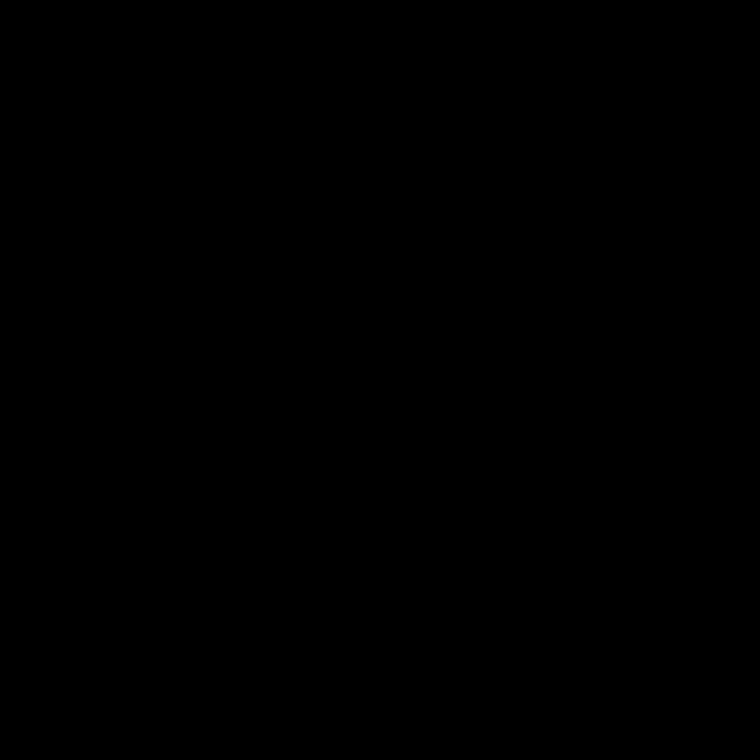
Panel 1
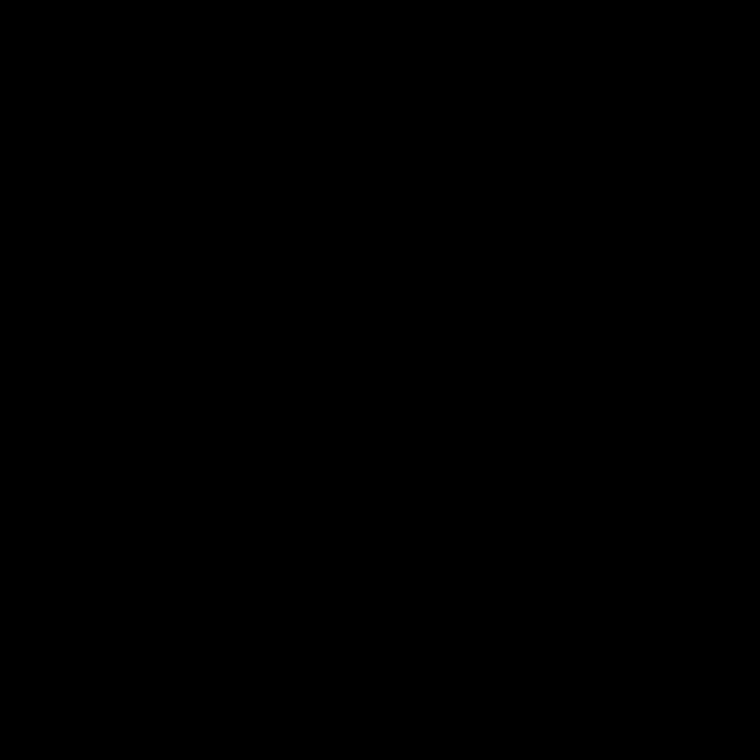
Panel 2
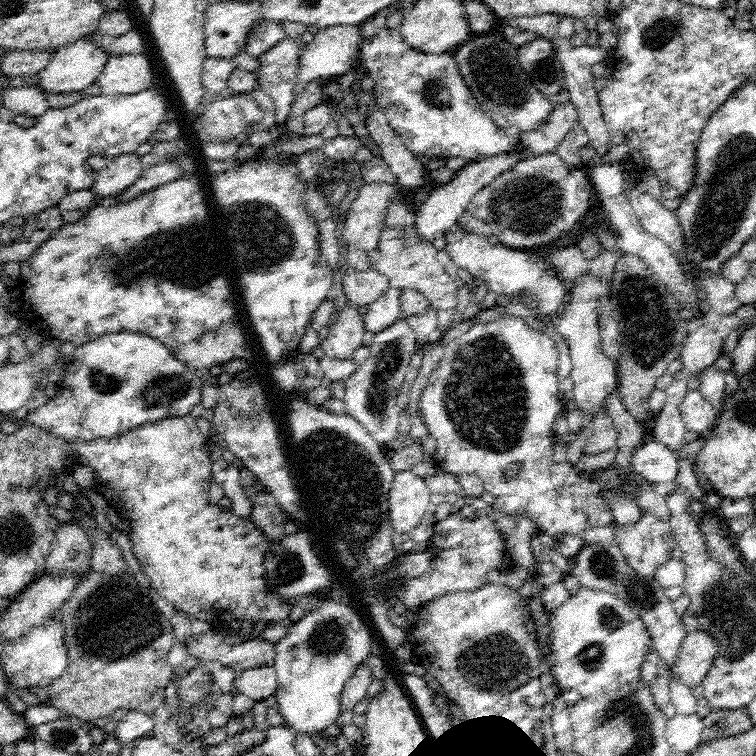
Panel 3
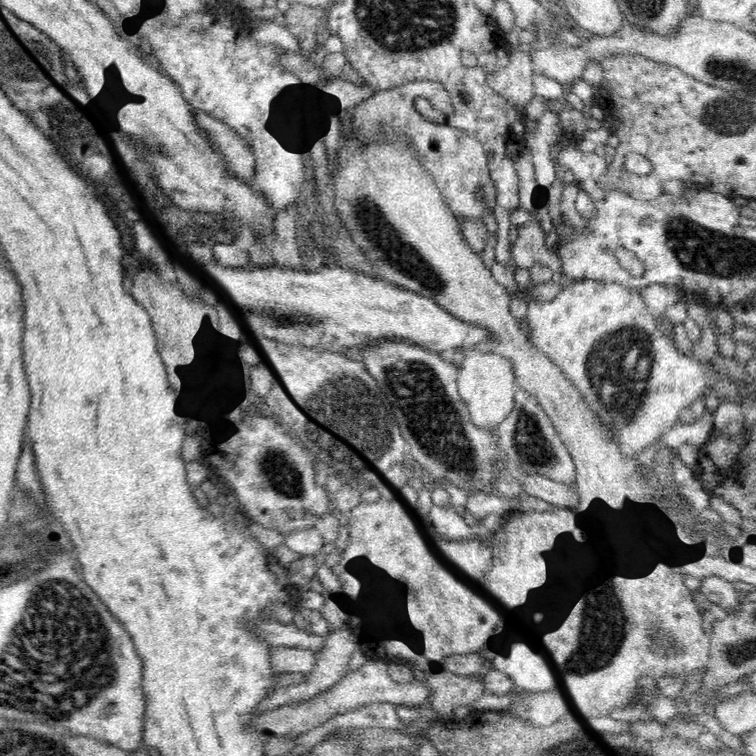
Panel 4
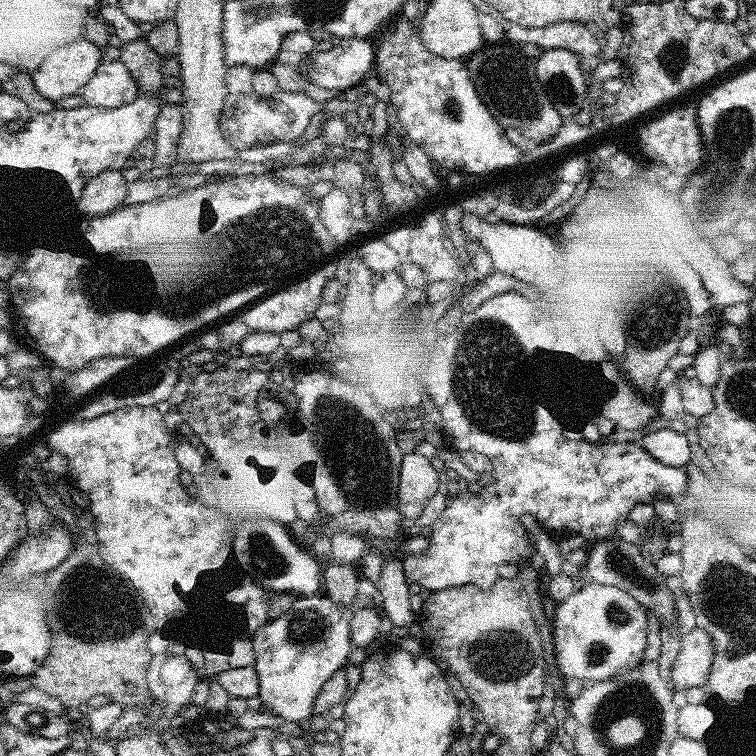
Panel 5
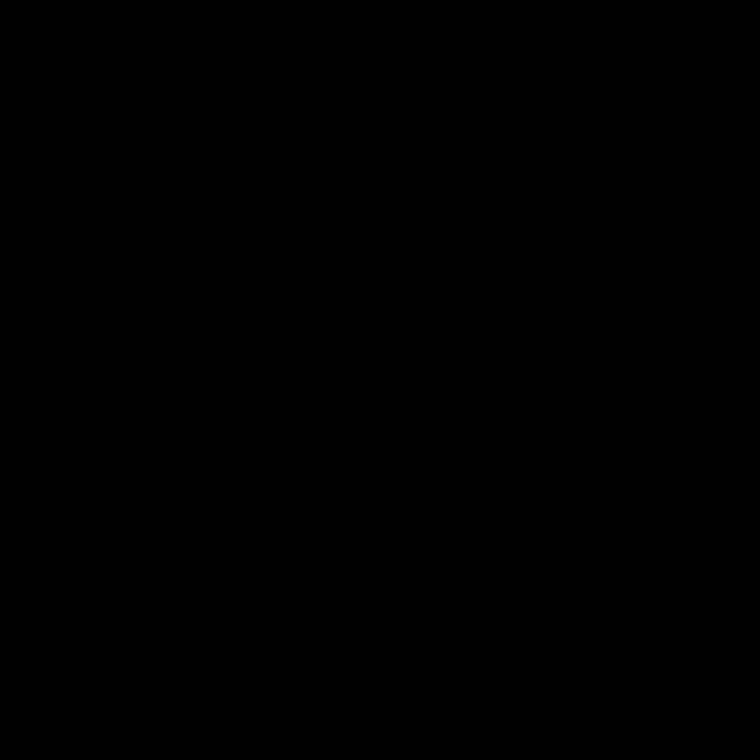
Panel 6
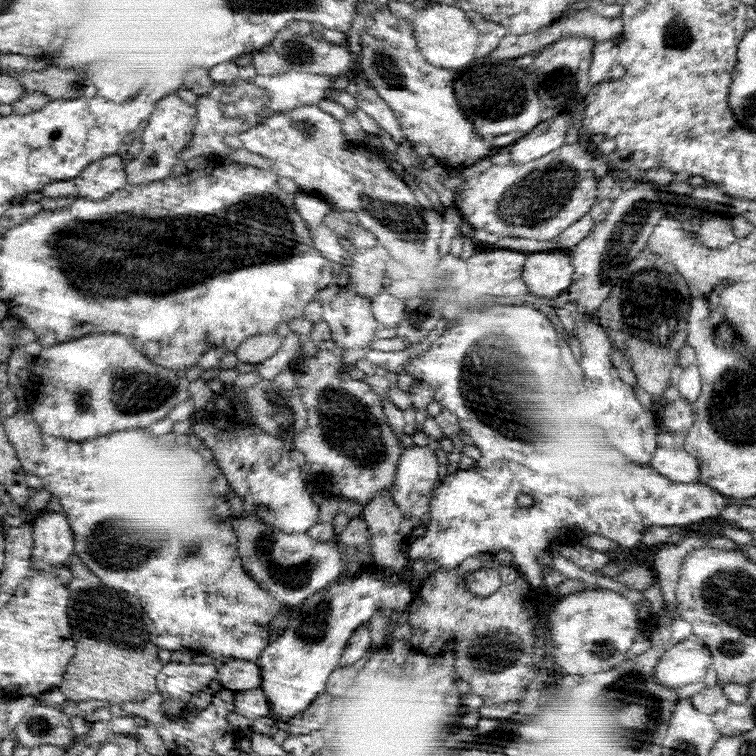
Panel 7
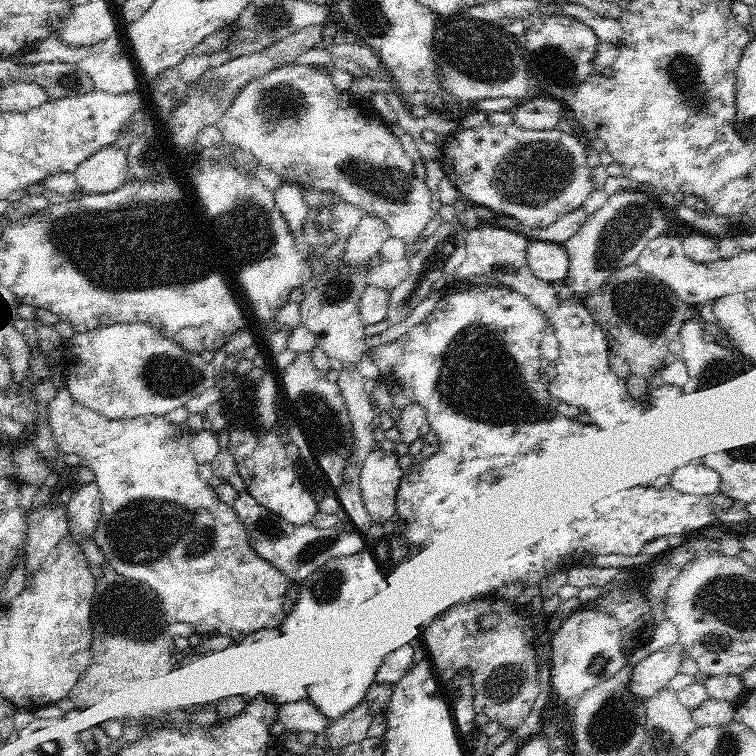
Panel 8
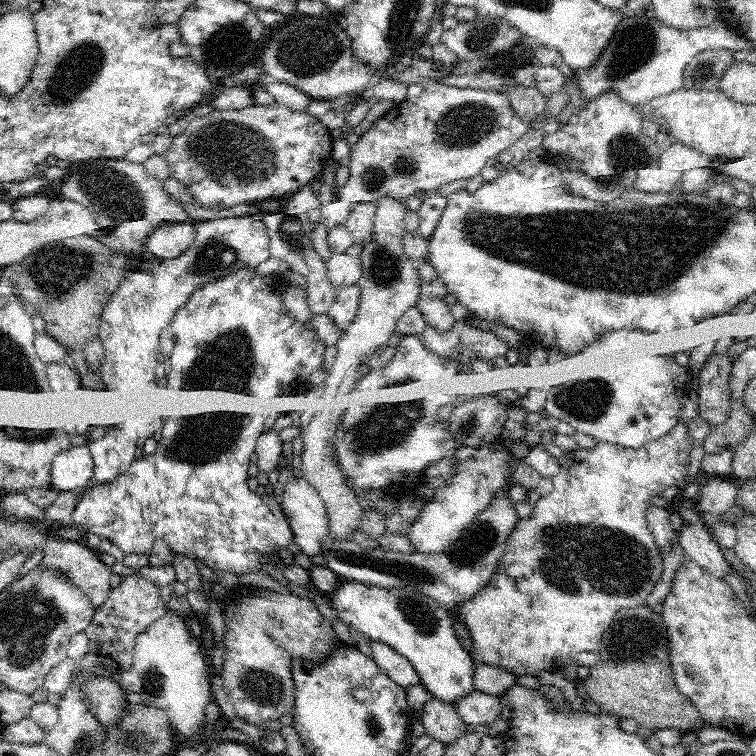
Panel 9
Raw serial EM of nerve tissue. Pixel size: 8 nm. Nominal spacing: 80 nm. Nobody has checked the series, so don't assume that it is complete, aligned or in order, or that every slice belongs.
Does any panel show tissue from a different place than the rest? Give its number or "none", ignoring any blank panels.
4

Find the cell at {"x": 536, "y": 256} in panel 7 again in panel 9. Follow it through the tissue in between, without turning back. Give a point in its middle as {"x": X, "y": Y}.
{"x": 168, "y": 242}

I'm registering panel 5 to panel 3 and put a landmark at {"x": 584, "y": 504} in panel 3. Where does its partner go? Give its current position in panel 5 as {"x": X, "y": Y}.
{"x": 591, "y": 492}

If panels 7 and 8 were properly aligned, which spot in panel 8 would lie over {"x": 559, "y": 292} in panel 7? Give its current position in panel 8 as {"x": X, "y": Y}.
{"x": 550, "y": 283}

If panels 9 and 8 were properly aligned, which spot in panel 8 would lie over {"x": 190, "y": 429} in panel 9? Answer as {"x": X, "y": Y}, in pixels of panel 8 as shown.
{"x": 511, "y": 393}

